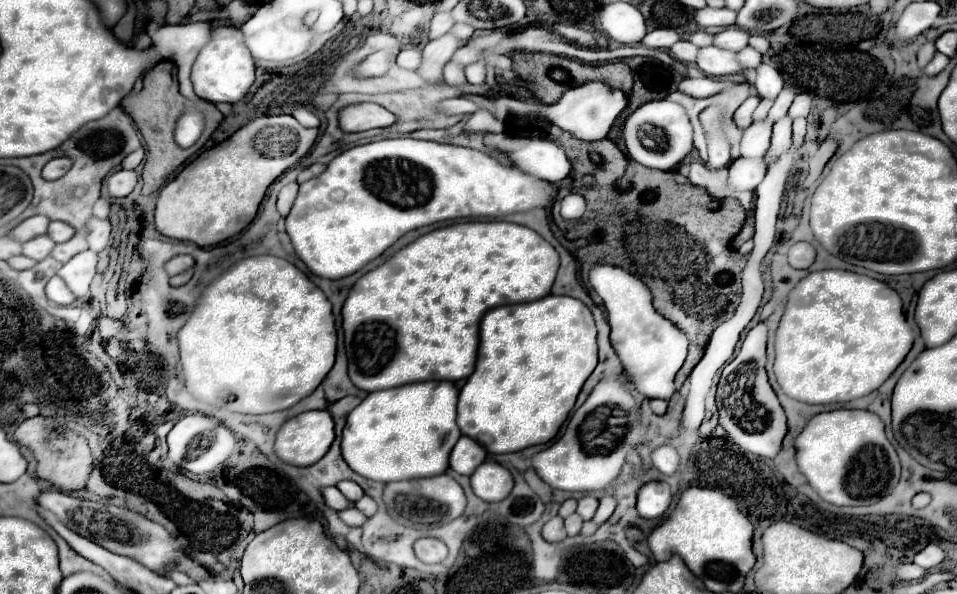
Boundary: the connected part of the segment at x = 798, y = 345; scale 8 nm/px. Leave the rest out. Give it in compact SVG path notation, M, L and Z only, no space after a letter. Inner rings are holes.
M820 270L802 278L788 294L776 330L774 374L784 394L806 404L848 402L874 392L898 368L912 348L912 330L902 314L902 300L888 284L848 270Z

